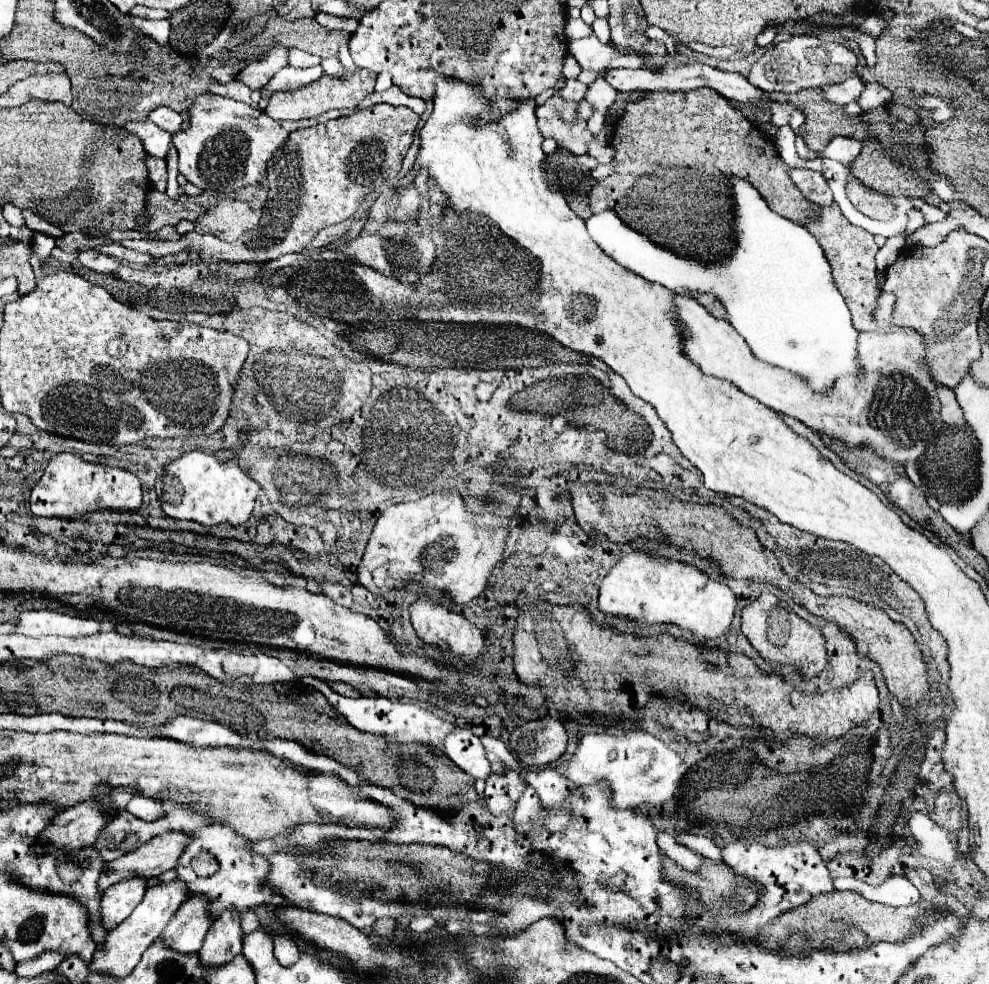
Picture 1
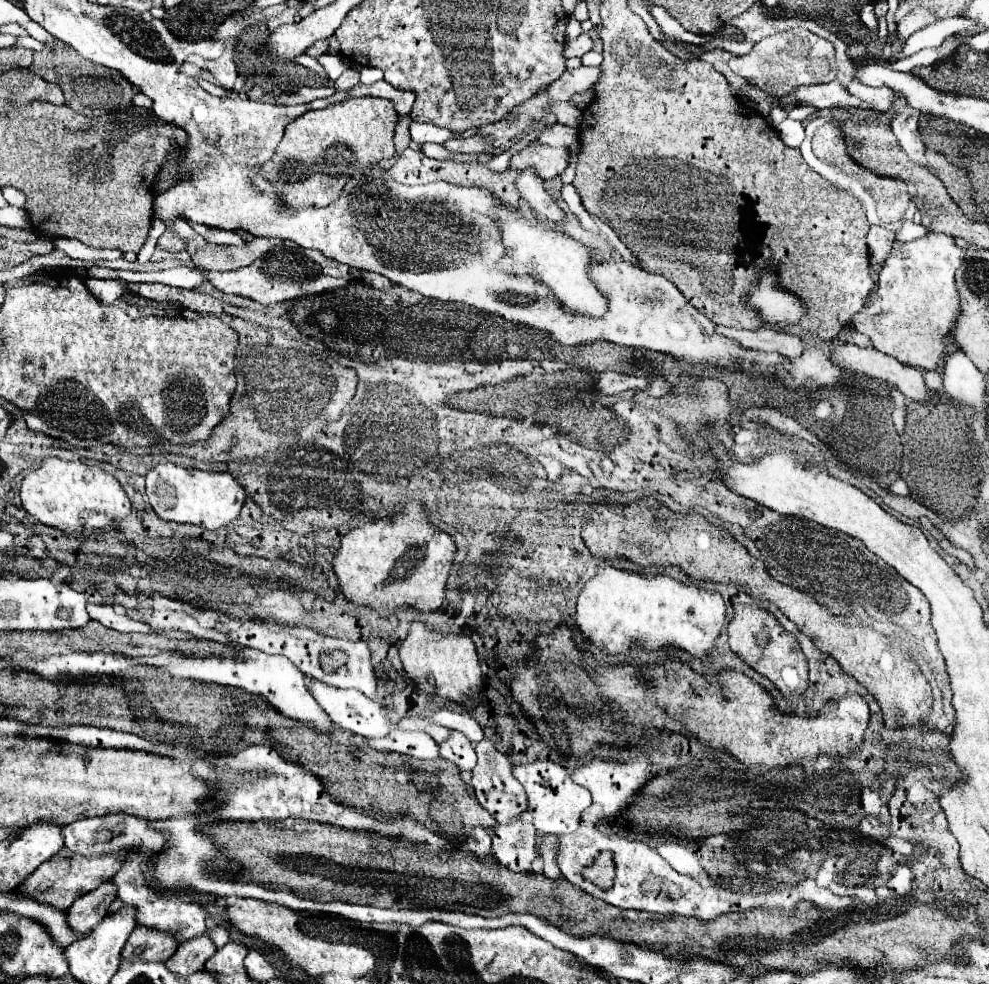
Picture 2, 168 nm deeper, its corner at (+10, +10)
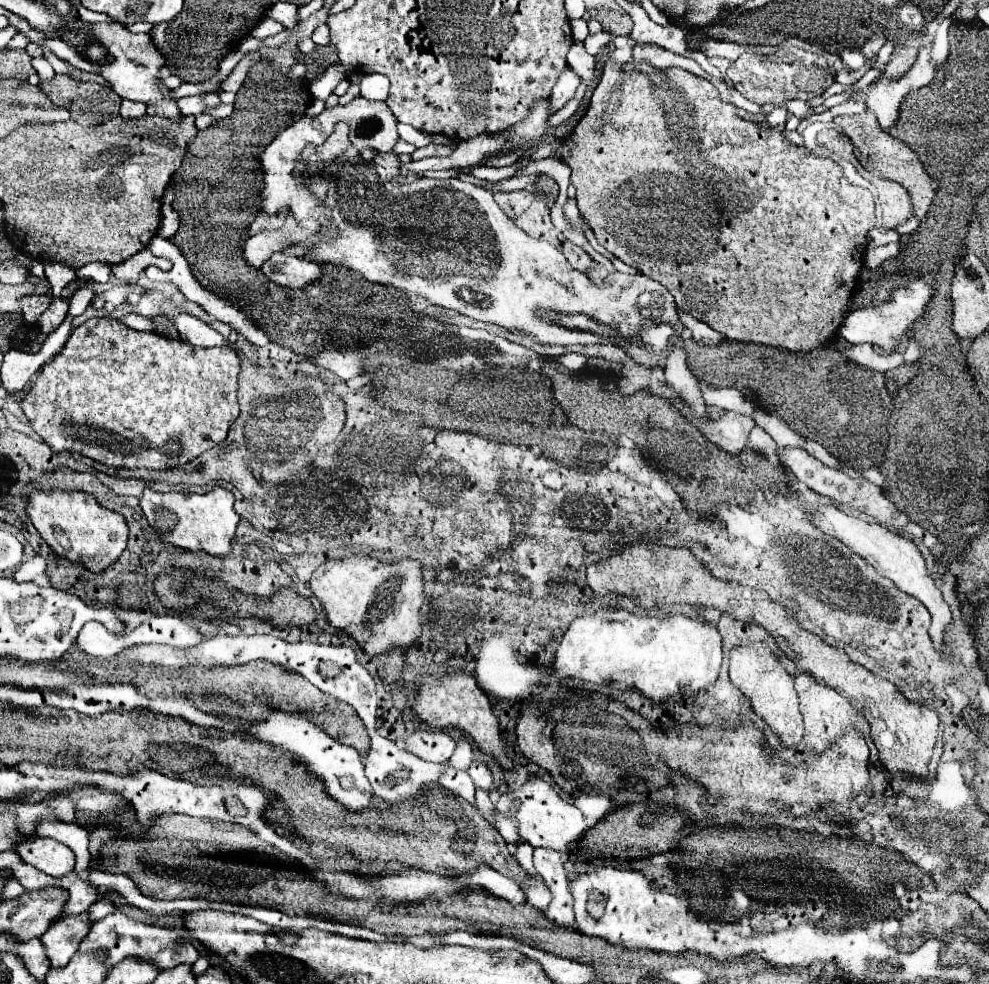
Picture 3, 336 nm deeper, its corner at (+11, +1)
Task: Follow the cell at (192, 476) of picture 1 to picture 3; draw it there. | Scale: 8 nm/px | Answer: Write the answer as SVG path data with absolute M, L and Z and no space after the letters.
M216 487L208 493L198 495L198 493L178 493L178 491L160 493L152 489L144 489L140 507L150 527L158 533L158 537L164 543L172 543L188 551L206 551L216 557L230 553L230 541L240 521L240 515L234 511L232 491L224 487Z

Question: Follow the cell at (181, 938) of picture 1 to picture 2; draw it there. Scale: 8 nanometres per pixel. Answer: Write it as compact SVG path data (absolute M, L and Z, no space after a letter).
M135 928L123 948L123 960L139 958L143 962L165 962L175 950L177 942L169 934L151 928Z

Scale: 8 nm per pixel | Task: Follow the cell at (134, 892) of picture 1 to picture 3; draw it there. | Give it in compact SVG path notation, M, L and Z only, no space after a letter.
M88 913L68 915L52 923L52 927L40 937L52 967L62 967L78 951L82 939L88 935L92 921Z

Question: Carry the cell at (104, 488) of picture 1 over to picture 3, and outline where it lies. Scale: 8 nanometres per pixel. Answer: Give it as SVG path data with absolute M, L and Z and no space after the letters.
M34 489L28 495L26 515L32 519L32 525L50 545L52 551L74 563L82 563L86 569L94 573L104 571L126 549L128 541L126 519L120 513L104 507L90 493L62 489Z

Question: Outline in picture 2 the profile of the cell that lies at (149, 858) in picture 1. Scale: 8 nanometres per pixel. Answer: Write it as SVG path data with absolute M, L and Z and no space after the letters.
M67 848L59 850L55 858L49 858L43 862L33 874L29 874L17 888L17 896L31 896L37 902L55 906L57 910L67 910L79 896L95 890L103 882L107 882L123 864L125 852L113 852L113 854L101 854L93 858L85 858L81 854L75 854Z

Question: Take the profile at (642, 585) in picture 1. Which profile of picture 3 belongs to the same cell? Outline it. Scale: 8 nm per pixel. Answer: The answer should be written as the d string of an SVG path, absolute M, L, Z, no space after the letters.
M682 613L666 615L662 619L636 617L636 627L568 627L552 663L556 675L566 681L566 677L584 679L590 683L614 681L620 689L636 687L652 701L682 701L684 697L706 689L716 681L722 663L722 637L716 625L692 619Z

